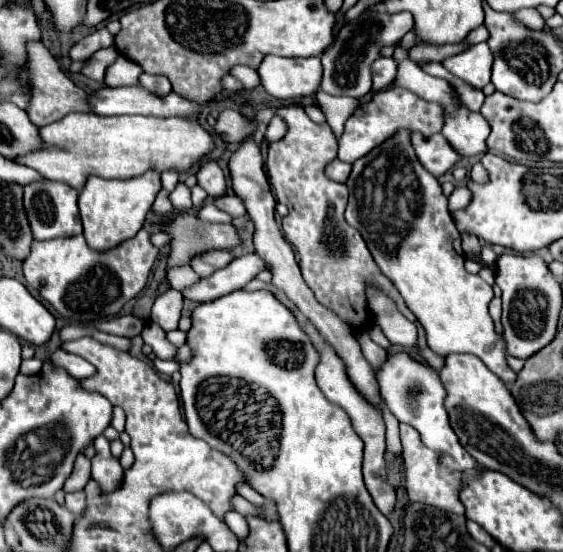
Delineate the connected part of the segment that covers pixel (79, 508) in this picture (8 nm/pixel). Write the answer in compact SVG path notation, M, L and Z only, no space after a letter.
M84 491L66 493L66 507L68 507L70 511L74 511L74 515L82 515L82 511L84 511L84 507L86 507Z

